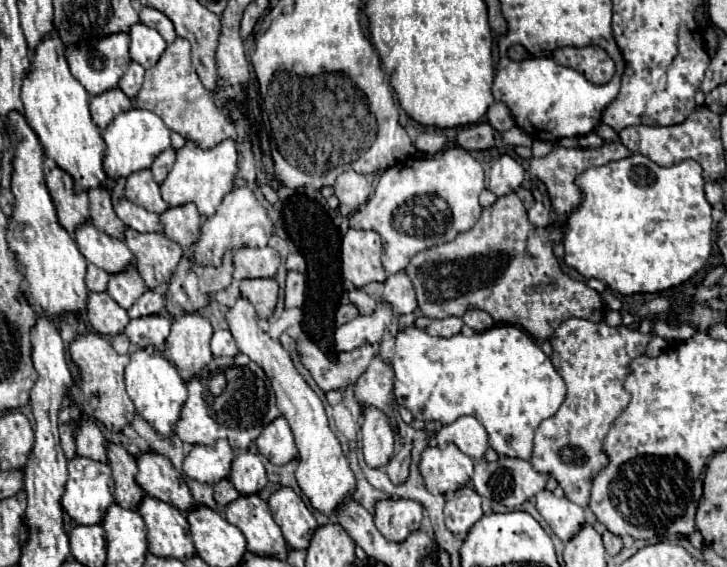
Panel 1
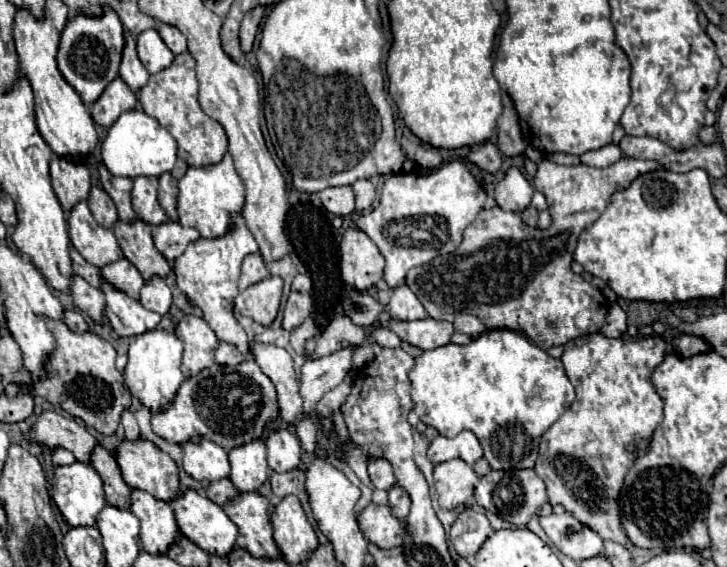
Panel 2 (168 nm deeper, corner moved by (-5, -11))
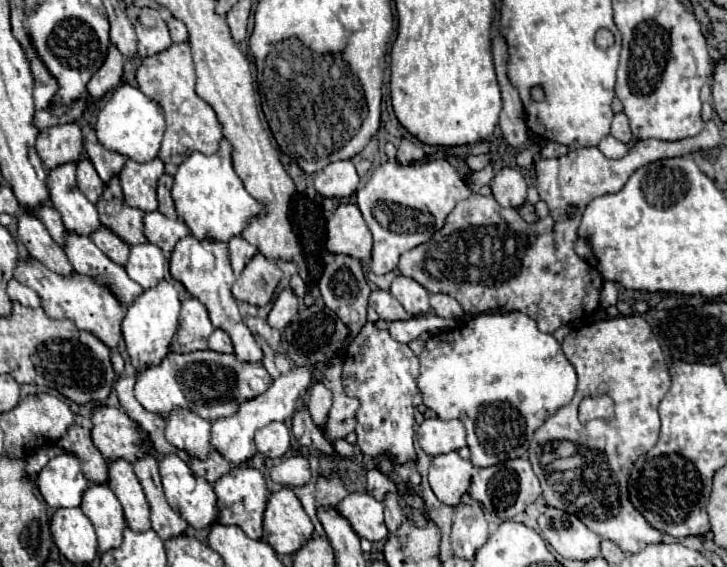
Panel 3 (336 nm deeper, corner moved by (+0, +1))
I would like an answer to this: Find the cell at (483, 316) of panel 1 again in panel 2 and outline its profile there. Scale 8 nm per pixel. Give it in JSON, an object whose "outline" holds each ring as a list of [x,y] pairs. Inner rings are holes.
{"outline":[[[459,314],[459,316],[455,318],[453,326],[455,326],[457,332],[463,332],[463,334],[467,334],[467,336],[471,336],[471,338],[481,336],[481,334],[487,330],[485,324],[483,324],[477,316],[471,316],[471,314]]]}

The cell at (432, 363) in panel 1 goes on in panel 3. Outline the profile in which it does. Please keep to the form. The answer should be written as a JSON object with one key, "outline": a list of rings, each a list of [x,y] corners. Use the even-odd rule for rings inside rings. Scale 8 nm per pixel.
{"outline":[[[522,312],[478,314],[464,326],[434,334],[426,342],[420,354],[418,388],[424,396],[424,404],[432,408],[438,418],[462,420],[468,432],[470,462],[476,468],[488,468],[510,458],[528,456],[528,444],[534,432],[546,418],[572,400],[576,392],[576,370],[564,356],[560,342],[552,334],[540,332],[530,316]]]}

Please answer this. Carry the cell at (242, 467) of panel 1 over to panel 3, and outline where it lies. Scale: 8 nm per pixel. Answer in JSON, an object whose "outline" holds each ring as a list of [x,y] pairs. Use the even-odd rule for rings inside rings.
{"outline":[[[306,366],[306,368],[294,368],[280,378],[276,378],[270,388],[262,394],[258,394],[254,400],[246,400],[238,406],[238,412],[234,416],[226,416],[222,420],[212,422],[210,430],[210,444],[216,448],[228,462],[246,462],[256,454],[256,444],[254,444],[254,434],[258,428],[266,426],[272,420],[282,420],[288,422],[292,414],[296,412],[296,400],[304,394],[304,390],[312,384],[312,370],[316,366]]]}

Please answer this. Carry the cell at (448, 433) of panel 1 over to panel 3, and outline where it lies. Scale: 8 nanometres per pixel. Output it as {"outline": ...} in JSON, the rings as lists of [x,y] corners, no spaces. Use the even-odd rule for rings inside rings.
{"outline":[[[426,418],[418,432],[420,448],[430,454],[446,454],[466,446],[466,430],[460,420],[440,420],[440,418]]]}

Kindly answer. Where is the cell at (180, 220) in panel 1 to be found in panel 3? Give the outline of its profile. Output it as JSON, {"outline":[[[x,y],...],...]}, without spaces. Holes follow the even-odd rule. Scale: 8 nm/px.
{"outline":[[[148,212],[144,216],[144,236],[148,242],[170,254],[176,242],[188,236],[188,226],[182,220],[170,220],[160,212]]]}

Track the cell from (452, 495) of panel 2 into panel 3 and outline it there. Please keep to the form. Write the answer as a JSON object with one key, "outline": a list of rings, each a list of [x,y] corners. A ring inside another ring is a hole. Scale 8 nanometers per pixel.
{"outline":[[[458,452],[434,456],[428,478],[436,498],[448,506],[458,506],[462,494],[470,486],[472,470],[472,462],[460,458]]]}

